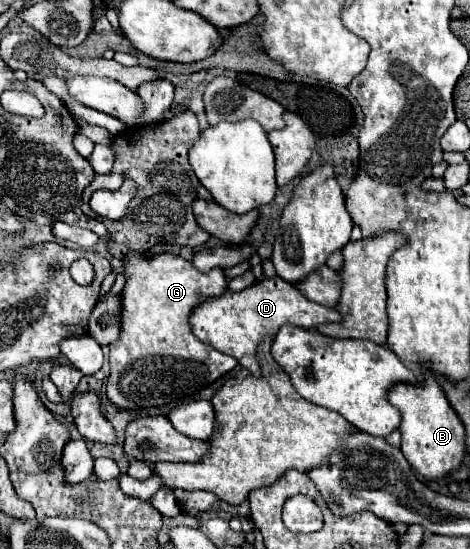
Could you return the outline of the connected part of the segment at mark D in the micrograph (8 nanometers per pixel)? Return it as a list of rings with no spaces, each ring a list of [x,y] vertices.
[[[279,277],[263,279],[261,283],[255,283],[237,293],[227,289],[225,295],[205,299],[201,305],[193,307],[189,317],[191,331],[199,341],[211,345],[213,349],[225,355],[235,357],[239,365],[249,369],[255,377],[261,377],[261,367],[255,355],[257,343],[263,341],[265,335],[275,337],[279,327],[285,323],[311,329],[323,323],[333,323],[333,321],[341,321],[341,315],[333,307],[325,307],[309,301],[293,285],[285,285],[285,281],[281,281]]]

